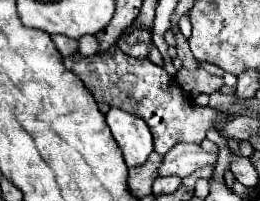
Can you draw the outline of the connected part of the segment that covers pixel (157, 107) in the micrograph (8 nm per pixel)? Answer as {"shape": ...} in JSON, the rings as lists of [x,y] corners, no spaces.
{"shape":[[[116,45],[92,57],[82,57],[78,53],[72,57],[64,57],[64,67],[76,73],[82,83],[92,91],[102,113],[118,107],[144,119],[154,137],[154,151],[160,155],[164,155],[176,143],[200,145],[206,137],[206,131],[214,125],[218,117],[216,109],[198,107],[194,101],[190,101],[182,87],[176,83],[176,79],[164,71],[164,67],[154,65],[150,59],[130,57],[122,53]]]}

